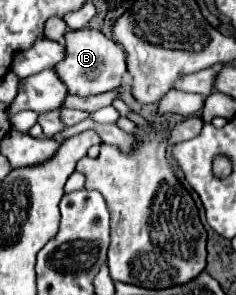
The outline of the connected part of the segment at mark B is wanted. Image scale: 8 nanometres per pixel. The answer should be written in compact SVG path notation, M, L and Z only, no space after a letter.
M76 30L66 34L66 58L54 68L70 94L92 96L114 90L120 86L126 72L126 52L114 40L104 36L98 30Z

